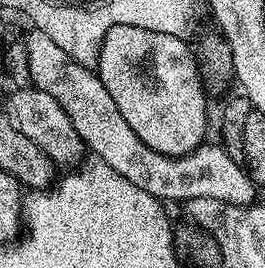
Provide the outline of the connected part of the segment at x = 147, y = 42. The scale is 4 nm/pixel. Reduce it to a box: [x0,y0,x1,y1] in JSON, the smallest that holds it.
[97,27,207,157]

